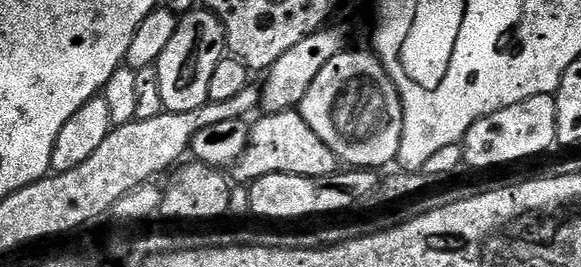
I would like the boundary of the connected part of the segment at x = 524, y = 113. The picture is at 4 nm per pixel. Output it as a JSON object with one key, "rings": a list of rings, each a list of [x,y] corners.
{"rings":[[[555,95],[526,98],[526,102],[506,106],[470,126],[462,141],[464,164],[472,168],[492,168],[495,164],[516,164],[531,156],[540,156],[554,148],[557,126]]]}

